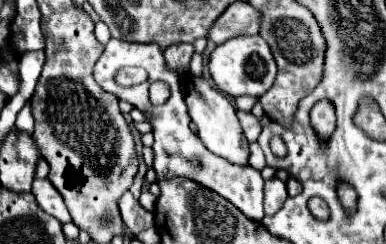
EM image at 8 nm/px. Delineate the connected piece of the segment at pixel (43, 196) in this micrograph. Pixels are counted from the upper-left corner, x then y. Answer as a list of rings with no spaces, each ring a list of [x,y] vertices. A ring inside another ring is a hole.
[[[34,179],[32,195],[36,197],[38,205],[46,213],[56,217],[60,223],[68,223],[70,221],[70,213],[68,213],[64,201],[62,201],[62,195],[54,189],[54,185],[48,179]]]

